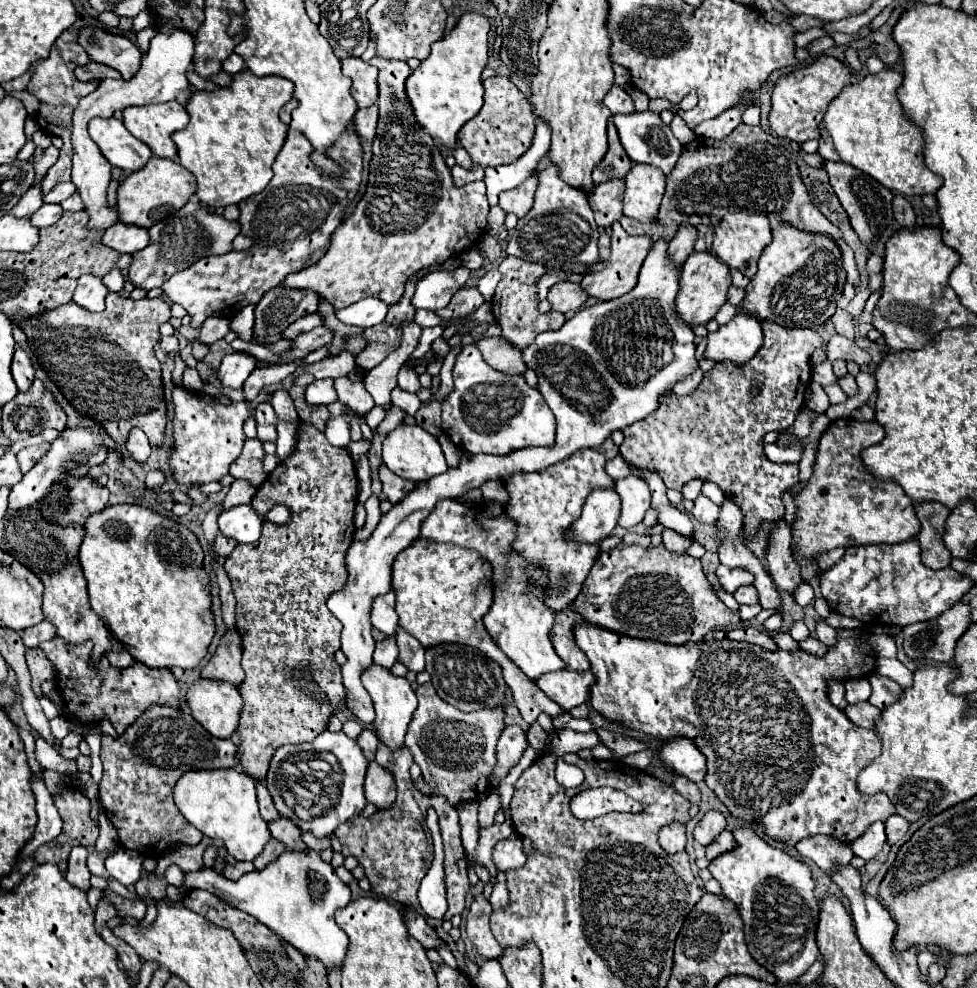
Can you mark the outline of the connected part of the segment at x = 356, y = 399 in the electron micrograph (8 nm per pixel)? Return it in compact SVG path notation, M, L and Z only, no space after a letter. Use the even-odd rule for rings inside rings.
M344 376L344 378L338 378L334 382L334 388L338 392L338 400L348 404L348 406L356 406L356 412L360 412L360 414L366 414L376 406L362 382L360 384L350 384L350 380Z

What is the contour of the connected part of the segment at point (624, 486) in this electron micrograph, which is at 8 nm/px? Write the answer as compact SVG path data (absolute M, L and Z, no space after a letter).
M628 476L616 482L614 488L622 500L622 512L618 518L618 524L624 528L634 528L642 522L646 510L650 508L650 492L648 484L644 484L642 478Z

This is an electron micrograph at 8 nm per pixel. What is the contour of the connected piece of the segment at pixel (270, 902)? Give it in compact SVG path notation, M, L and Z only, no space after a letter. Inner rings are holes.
M314 850L284 852L264 870L244 874L236 882L226 880L210 868L186 872L182 886L186 890L202 888L214 892L220 900L254 916L304 956L322 962L326 972L342 968L344 964L344 956L348 954L348 936L334 922L334 914L350 902L350 888L338 878L332 864L324 862Z

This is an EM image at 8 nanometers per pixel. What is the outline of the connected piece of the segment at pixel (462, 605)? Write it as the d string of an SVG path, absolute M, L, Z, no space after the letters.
M424 538L414 540L404 552L400 552L392 568L392 590L396 594L400 628L414 636L422 648L432 648L432 644L460 642L482 650L502 666L504 678L514 694L514 702L520 708L520 716L528 724L534 724L540 712L558 718L562 714L562 708L556 702L548 700L548 696L534 682L530 682L518 670L518 666L512 664L508 656L504 656L504 652L500 652L500 646L496 646L482 624L482 616L492 604L490 574L490 562L486 558L480 558L478 552Z

